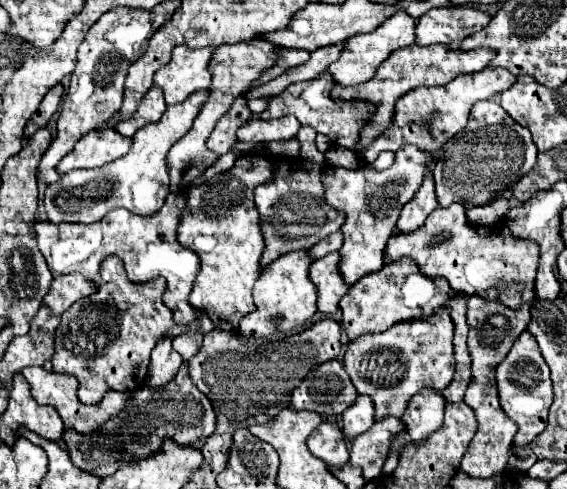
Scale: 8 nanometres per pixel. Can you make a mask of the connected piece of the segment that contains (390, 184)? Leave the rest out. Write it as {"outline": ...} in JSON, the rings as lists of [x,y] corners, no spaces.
{"outline":[[[403,146],[395,152],[393,166],[383,172],[377,172],[371,166],[361,166],[359,170],[345,170],[327,164],[323,168],[323,200],[345,216],[345,224],[341,226],[343,246],[339,250],[339,270],[347,286],[353,286],[357,280],[361,280],[361,276],[375,272],[383,266],[383,248],[387,244],[387,238],[395,230],[401,208],[413,198],[413,194],[421,186],[423,170],[431,162],[431,154],[421,152],[415,146]]]}

